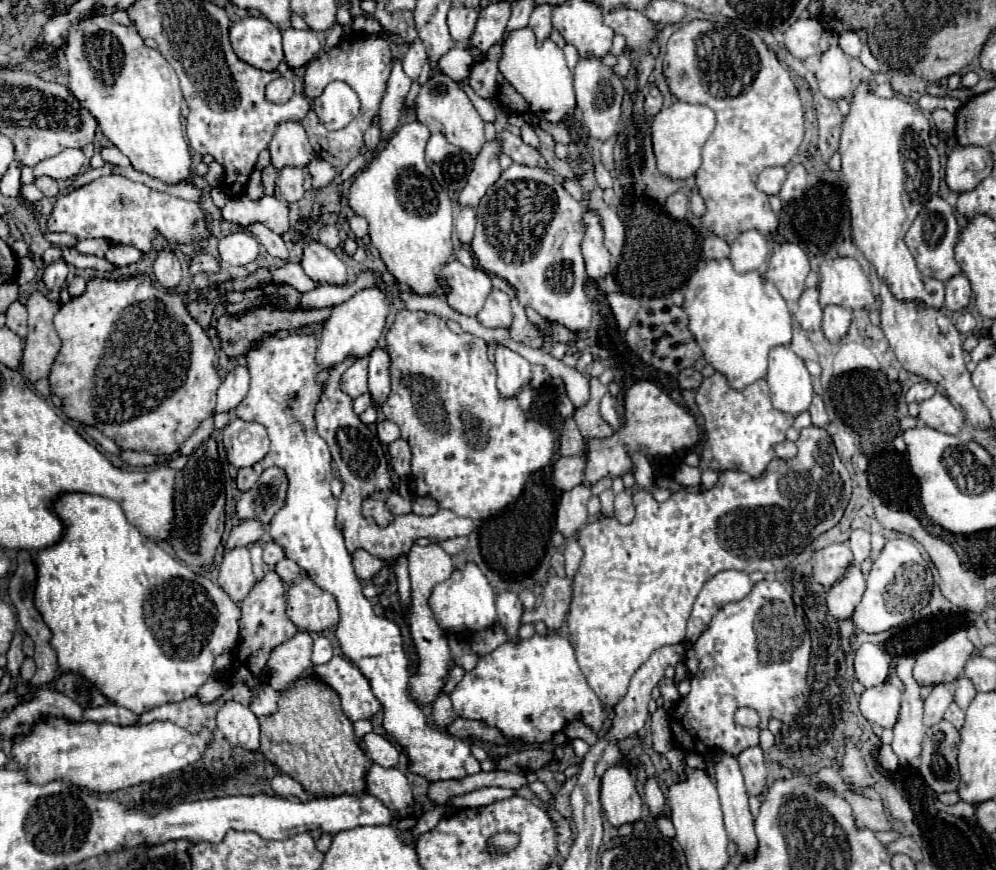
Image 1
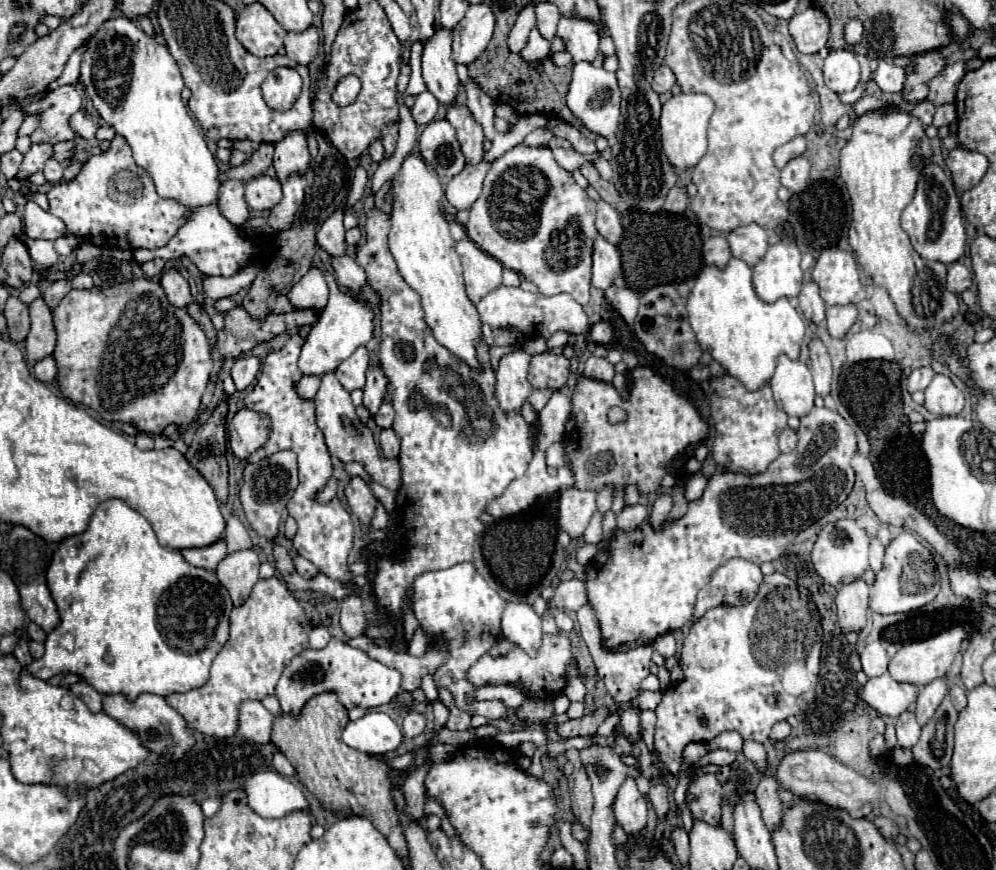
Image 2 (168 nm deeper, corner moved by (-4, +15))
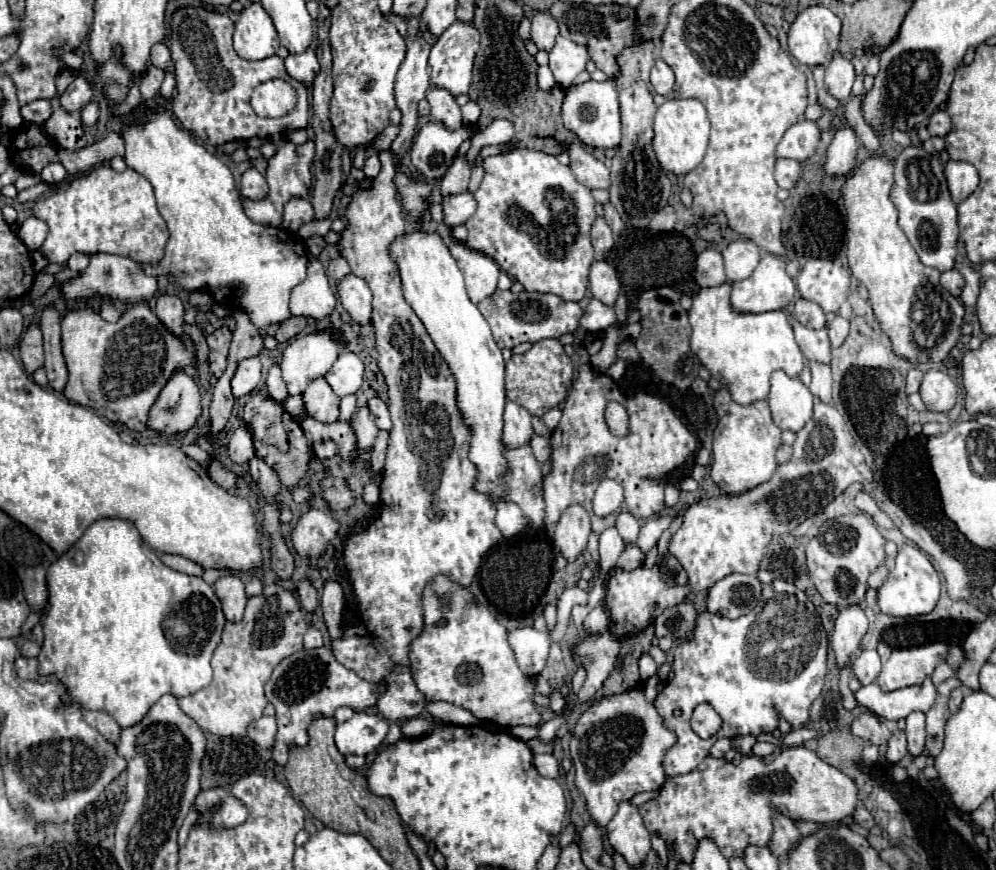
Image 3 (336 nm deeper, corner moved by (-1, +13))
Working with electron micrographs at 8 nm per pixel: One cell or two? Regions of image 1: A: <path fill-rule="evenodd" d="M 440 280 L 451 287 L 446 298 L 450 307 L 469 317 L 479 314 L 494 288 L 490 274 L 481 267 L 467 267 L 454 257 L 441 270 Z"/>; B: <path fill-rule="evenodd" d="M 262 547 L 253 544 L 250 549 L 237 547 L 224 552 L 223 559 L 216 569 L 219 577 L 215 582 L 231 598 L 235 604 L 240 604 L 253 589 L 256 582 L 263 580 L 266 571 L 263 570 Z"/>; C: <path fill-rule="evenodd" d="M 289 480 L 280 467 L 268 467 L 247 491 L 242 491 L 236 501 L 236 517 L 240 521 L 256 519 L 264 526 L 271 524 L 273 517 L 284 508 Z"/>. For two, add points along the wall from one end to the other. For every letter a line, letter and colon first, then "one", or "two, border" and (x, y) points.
A: one
B: two, border (250, 549), (251, 567), (256, 581)
C: one

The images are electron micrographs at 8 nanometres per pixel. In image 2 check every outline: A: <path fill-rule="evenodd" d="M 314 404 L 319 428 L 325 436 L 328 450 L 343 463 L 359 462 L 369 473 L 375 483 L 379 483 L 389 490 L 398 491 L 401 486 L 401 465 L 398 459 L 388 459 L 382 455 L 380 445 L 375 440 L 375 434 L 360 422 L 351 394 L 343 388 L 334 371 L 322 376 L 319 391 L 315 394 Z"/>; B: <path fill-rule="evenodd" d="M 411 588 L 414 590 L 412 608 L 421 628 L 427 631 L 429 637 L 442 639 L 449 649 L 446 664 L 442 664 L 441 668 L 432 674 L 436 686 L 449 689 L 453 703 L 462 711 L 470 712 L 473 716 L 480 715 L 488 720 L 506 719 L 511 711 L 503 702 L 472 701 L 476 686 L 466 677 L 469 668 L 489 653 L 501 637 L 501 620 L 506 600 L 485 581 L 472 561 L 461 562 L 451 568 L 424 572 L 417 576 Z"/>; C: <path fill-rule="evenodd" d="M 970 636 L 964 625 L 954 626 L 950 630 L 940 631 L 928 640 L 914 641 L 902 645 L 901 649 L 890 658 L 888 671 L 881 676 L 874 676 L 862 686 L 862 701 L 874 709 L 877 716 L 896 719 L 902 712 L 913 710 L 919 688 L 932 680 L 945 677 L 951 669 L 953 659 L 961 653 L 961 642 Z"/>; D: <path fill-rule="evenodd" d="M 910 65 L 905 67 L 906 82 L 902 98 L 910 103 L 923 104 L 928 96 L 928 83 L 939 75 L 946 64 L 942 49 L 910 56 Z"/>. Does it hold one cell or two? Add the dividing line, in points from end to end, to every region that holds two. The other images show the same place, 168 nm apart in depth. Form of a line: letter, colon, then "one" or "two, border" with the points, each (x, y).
A: one
B: one
C: two, border (888, 670), (898, 681), (907, 681), (919, 687)
D: one

